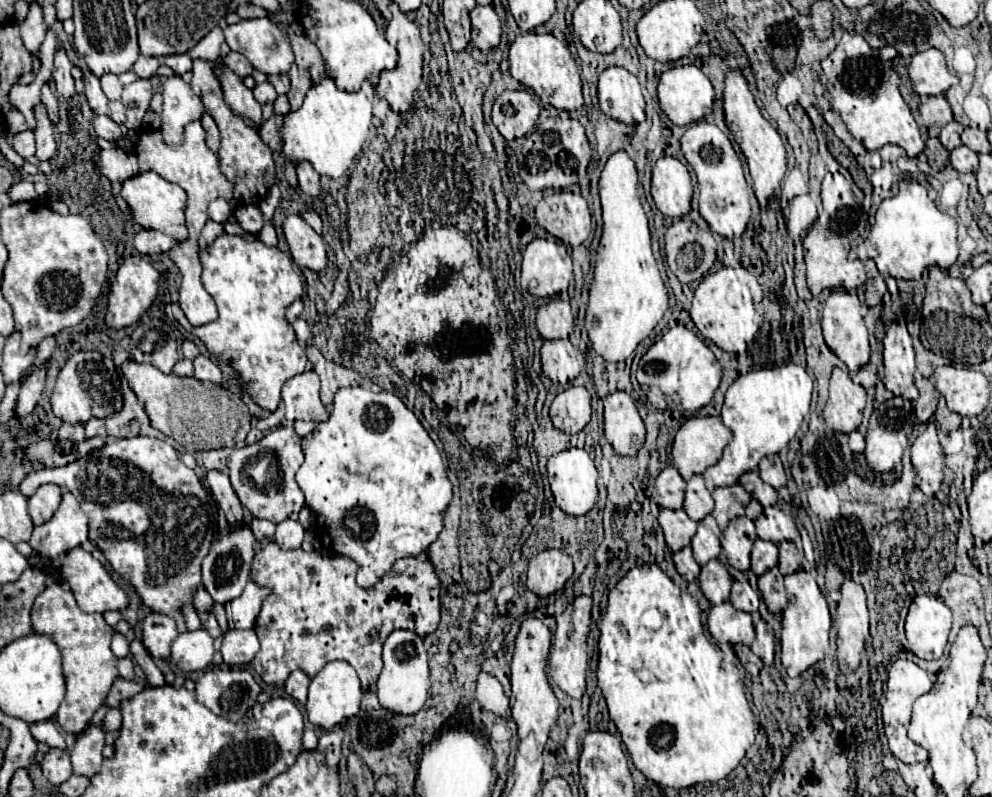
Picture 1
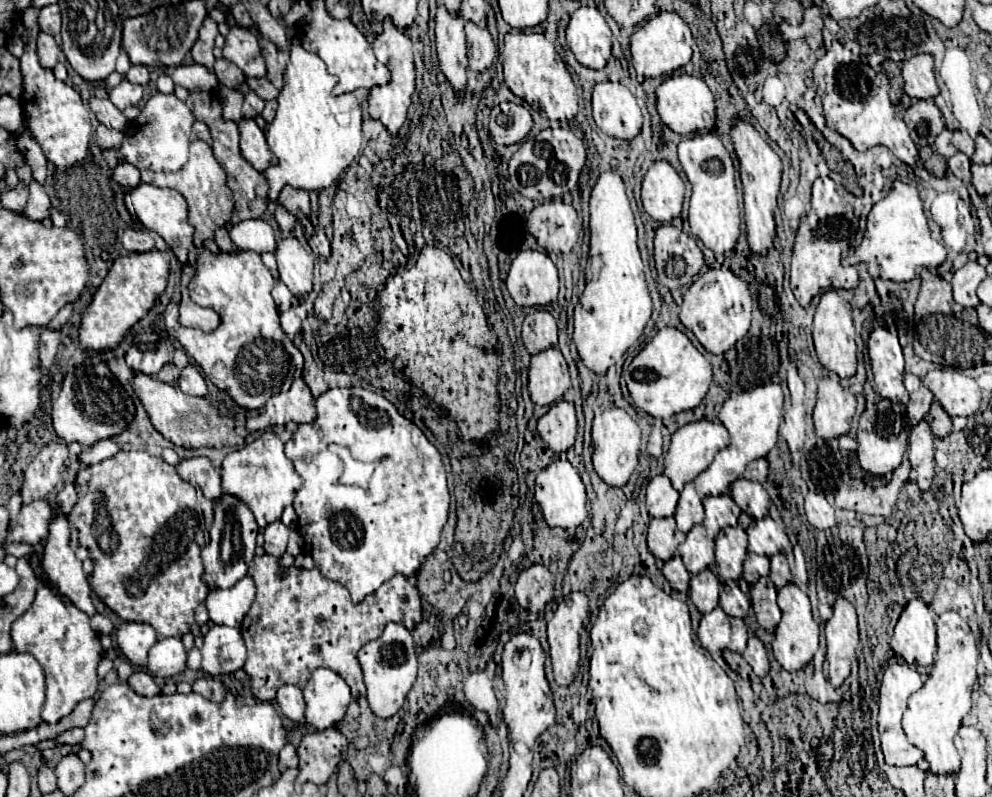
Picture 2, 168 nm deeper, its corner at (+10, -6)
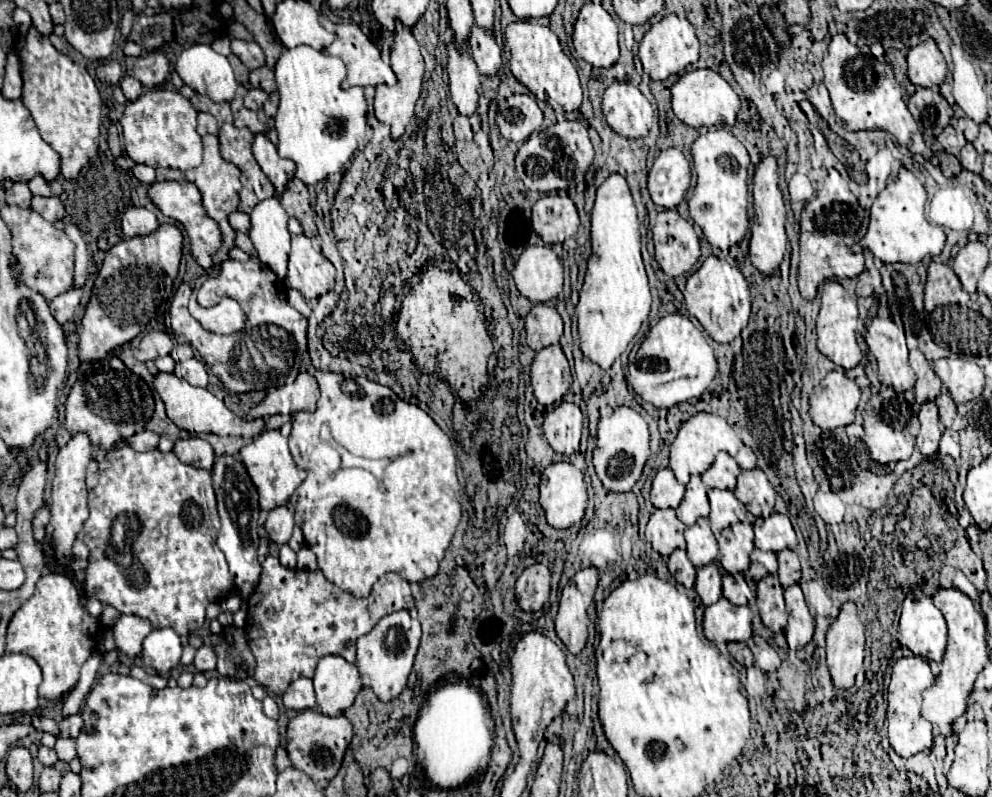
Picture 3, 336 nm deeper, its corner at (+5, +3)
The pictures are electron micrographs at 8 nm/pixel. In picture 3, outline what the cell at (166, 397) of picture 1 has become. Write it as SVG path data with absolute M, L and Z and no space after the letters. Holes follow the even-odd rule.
M159 372L153 378L153 386L157 390L157 394L161 396L167 416L169 420L175 422L177 428L187 430L191 434L201 434L201 432L213 432L217 436L243 436L243 438L253 438L261 432L263 428L263 420L253 420L253 422L245 422L241 418L237 418L219 398L215 398L207 388L199 388L199 386L191 386L187 380L179 380L175 374L165 374Z

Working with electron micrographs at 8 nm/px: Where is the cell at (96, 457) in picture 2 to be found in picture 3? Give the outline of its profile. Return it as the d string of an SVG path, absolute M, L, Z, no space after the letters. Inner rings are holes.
M143 430L143 432L137 432L135 436L127 438L125 442L127 442L127 446L131 446L131 448L137 450L137 452L145 452L145 450L151 450L151 448L157 446L157 442L159 442L159 434Z

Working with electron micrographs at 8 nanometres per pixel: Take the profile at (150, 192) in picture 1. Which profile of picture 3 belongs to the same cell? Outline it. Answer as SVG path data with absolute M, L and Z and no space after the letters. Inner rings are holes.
M153 182L147 190L147 196L165 216L183 224L183 228L187 230L187 236L189 236L189 246L191 246L193 258L205 270L209 270L211 268L211 256L217 252L217 248L221 244L221 236L219 236L219 228L217 228L215 220L211 220L207 216L207 212L203 210L201 196L199 196L199 190L195 188L195 184L191 184L191 182Z

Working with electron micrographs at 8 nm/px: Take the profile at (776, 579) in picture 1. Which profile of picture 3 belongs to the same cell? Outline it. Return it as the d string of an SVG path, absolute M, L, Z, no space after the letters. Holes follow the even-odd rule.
M769 574L757 584L757 606L761 620L773 632L781 632L787 626L784 588L779 584L777 574Z

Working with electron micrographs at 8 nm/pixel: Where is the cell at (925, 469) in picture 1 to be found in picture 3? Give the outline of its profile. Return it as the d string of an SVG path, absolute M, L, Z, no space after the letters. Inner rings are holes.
M927 402L927 404L921 406L919 422L921 422L921 428L919 428L919 434L917 434L916 447L919 448L919 452L925 458L933 458L937 454L939 438L943 434L943 428L941 428L939 418L937 418L935 402Z

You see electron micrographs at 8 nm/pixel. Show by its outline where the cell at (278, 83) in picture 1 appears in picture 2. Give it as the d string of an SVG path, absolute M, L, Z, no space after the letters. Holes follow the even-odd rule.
M262 77L262 79L248 79L246 83L248 83L248 87L250 87L258 97L262 97L264 101L268 101L268 99L276 99L278 93L280 93L280 91L266 79L266 77Z

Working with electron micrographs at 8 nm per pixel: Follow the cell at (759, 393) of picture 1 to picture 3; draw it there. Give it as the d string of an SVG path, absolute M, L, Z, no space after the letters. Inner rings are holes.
M719 452L715 456L715 462L701 474L701 480L705 482L707 488L725 488L733 490L735 488L735 478L741 472L739 464L735 462L733 456L727 452Z

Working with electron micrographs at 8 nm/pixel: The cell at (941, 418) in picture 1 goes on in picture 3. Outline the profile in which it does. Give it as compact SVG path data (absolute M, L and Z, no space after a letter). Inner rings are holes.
M941 388L941 394L937 396L935 404L937 404L937 408L939 408L939 420L941 420L941 424L943 424L945 428L951 428L951 424L953 424L953 420L955 420L955 416L957 416L957 406L955 406L955 402L951 400L947 388Z

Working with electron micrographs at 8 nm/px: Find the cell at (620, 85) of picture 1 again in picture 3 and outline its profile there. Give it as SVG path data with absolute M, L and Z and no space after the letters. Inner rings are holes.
M613 82L605 88L601 110L607 124L625 138L647 136L655 120L651 102L629 82Z

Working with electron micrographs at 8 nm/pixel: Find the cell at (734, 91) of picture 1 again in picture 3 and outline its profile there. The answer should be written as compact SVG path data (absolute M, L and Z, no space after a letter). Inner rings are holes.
M765 154L759 164L755 166L753 176L753 200L755 200L755 224L751 226L751 244L749 244L749 256L757 270L763 274L771 274L779 268L785 256L785 202L779 190L779 164L777 158L771 154Z

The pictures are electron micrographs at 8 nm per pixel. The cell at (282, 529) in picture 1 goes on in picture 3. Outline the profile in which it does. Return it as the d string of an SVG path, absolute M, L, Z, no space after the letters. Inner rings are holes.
M287 506L273 508L269 512L267 522L265 522L265 530L269 534L269 540L273 540L279 546L287 544L287 540L291 538L291 532L293 532L293 524L295 524L293 514L287 510Z

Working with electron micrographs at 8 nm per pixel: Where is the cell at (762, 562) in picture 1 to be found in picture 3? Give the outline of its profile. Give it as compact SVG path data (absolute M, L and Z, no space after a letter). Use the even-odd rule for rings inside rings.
M755 548L751 552L751 568L749 568L749 574L751 578L757 582L761 580L763 576L767 574L775 574L778 570L778 561L775 558L773 552L763 552L759 548Z

